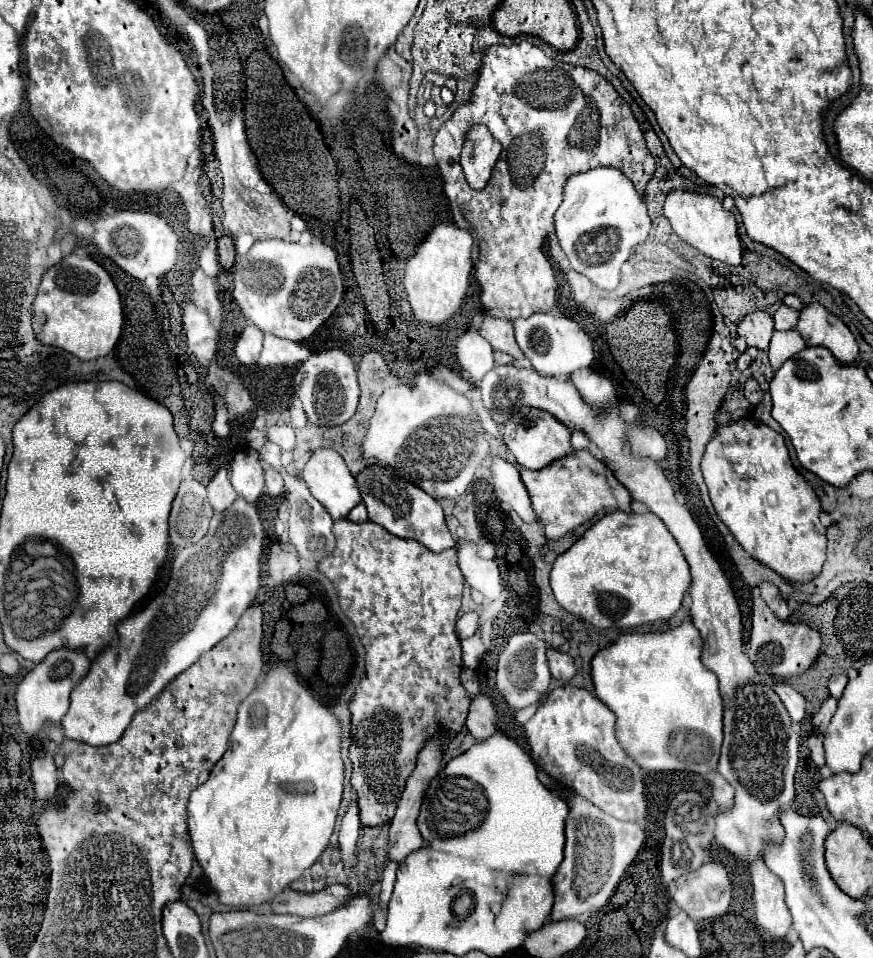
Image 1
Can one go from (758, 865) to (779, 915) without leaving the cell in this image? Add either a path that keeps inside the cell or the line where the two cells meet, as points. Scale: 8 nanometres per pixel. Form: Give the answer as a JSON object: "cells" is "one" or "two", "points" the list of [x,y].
{"cells":"one","points":[[777,913]]}

